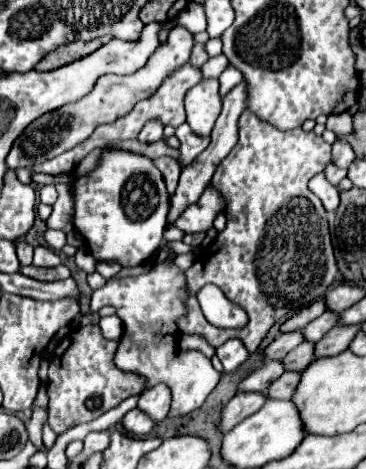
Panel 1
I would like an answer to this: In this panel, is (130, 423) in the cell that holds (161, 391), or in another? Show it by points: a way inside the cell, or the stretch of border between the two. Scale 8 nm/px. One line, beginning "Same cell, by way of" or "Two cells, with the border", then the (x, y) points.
Two cells, with the border (137, 408), (140, 409), (140, 411), (147, 413), (148, 417), (150, 417), (150, 419), (152, 419), (152, 421), (155, 421), (157, 424)

